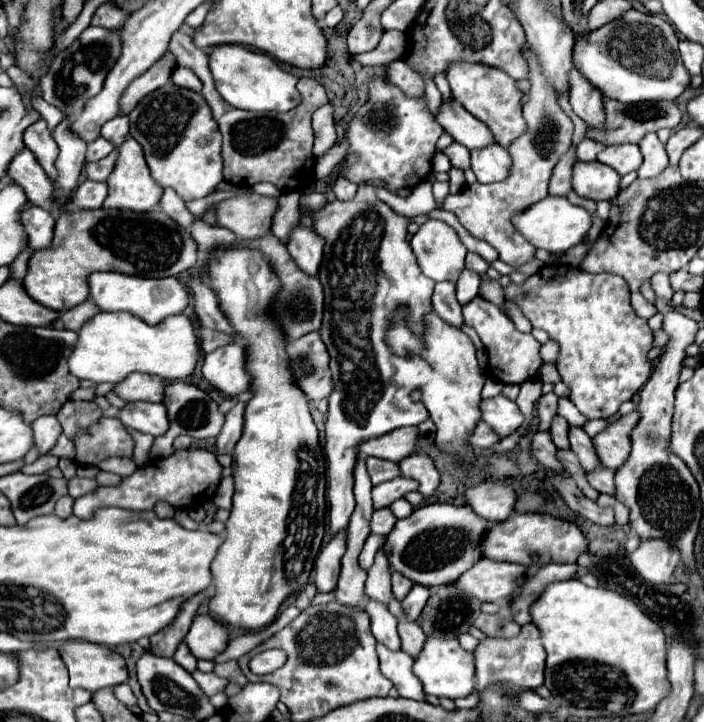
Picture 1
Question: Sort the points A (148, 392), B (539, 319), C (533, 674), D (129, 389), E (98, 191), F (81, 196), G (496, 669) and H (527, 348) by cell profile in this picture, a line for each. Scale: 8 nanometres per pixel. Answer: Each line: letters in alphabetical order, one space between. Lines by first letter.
A D
B
C G
E F
H

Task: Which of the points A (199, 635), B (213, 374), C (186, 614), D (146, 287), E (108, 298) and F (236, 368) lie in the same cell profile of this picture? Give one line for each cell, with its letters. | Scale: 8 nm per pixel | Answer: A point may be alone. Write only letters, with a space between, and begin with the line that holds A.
A
B F
C
D E

